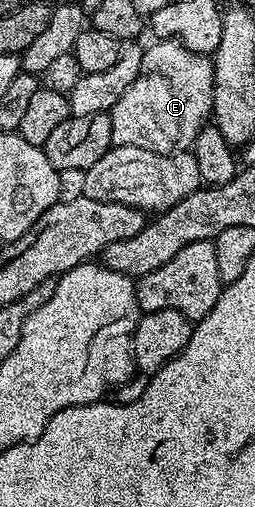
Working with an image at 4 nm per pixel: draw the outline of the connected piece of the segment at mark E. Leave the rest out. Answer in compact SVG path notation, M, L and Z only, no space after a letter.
M159 39L158 44L147 47L142 54L142 72L124 90L120 102L110 109L112 122L112 145L140 146L140 150L152 150L165 156L171 152L184 152L193 149L194 140L207 123L214 106L214 66L210 56L200 56L189 52L177 40Z

